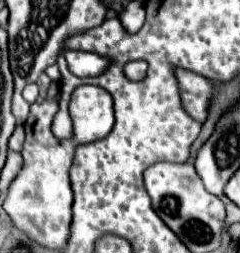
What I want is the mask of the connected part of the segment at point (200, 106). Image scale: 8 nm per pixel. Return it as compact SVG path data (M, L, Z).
M185 69L177 71L177 79L179 79L179 85L181 85L185 111L193 119L203 123L209 115L209 105L211 105L211 99L215 95L213 83L205 77L191 73L191 71L185 71Z

